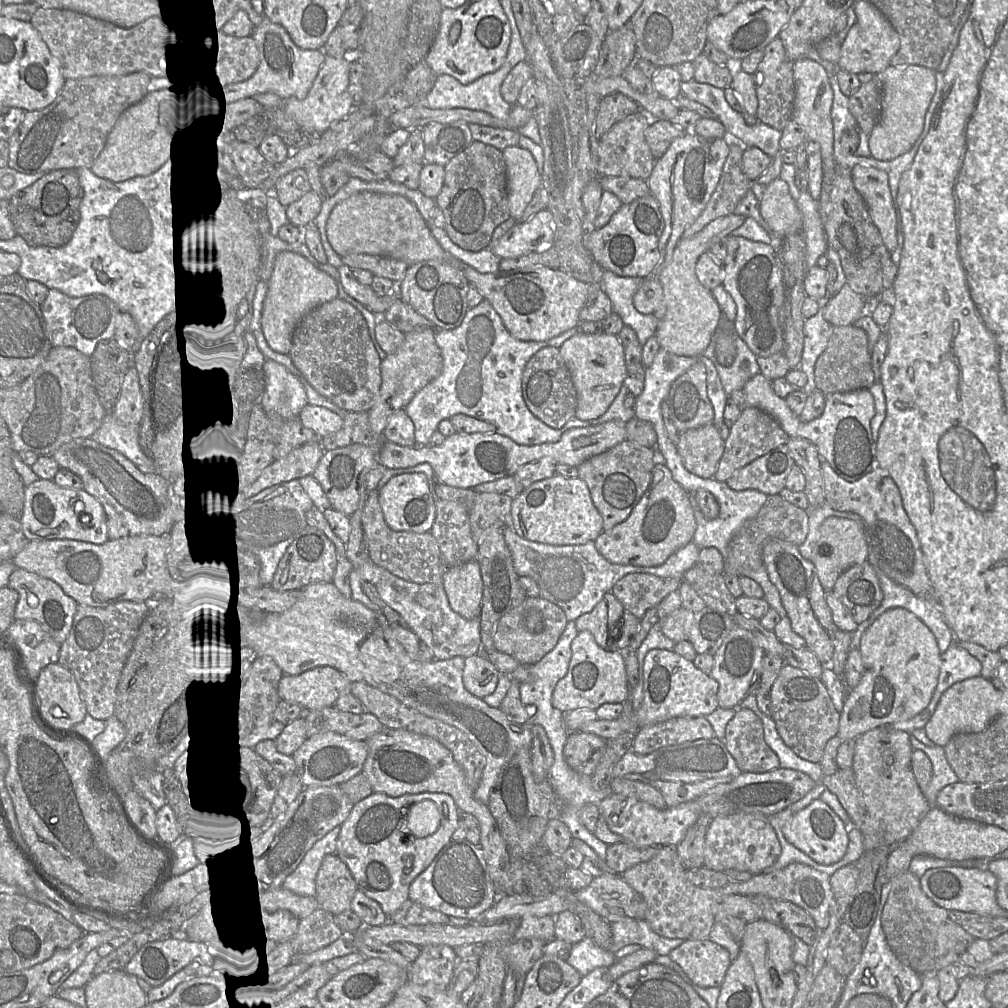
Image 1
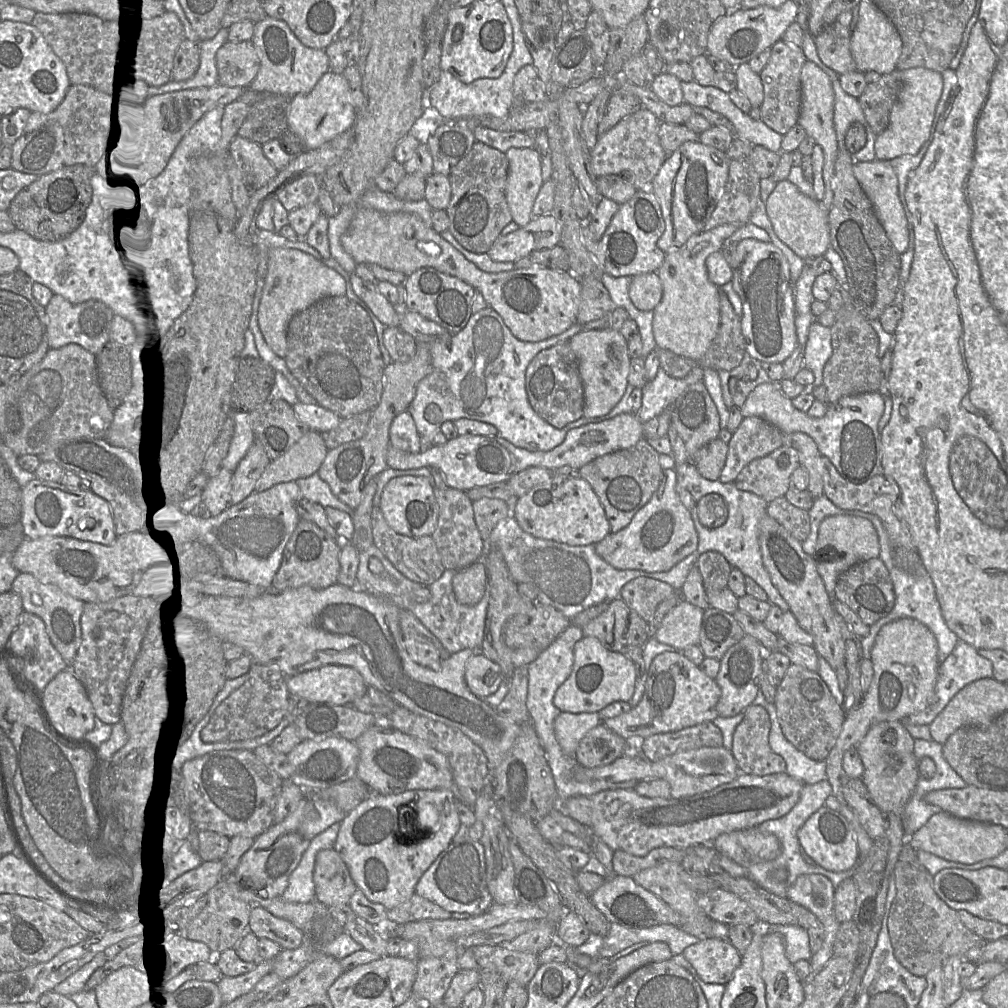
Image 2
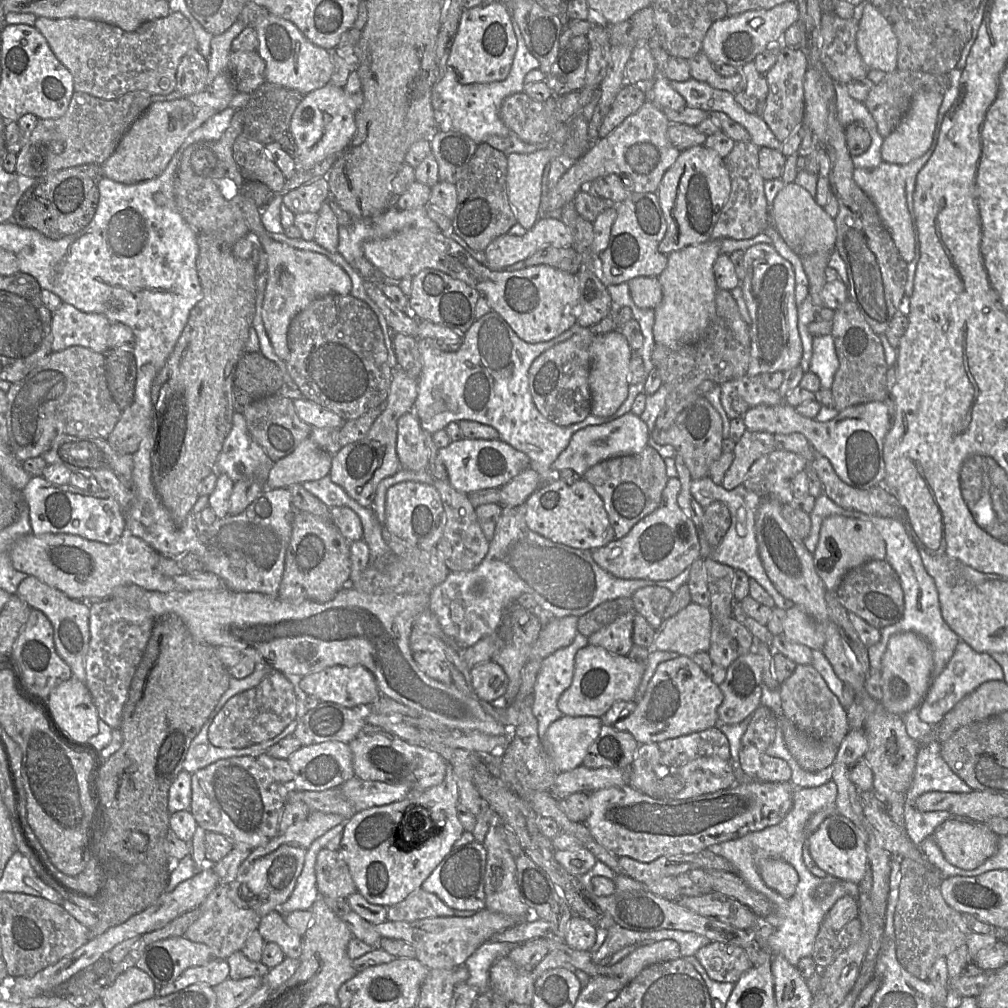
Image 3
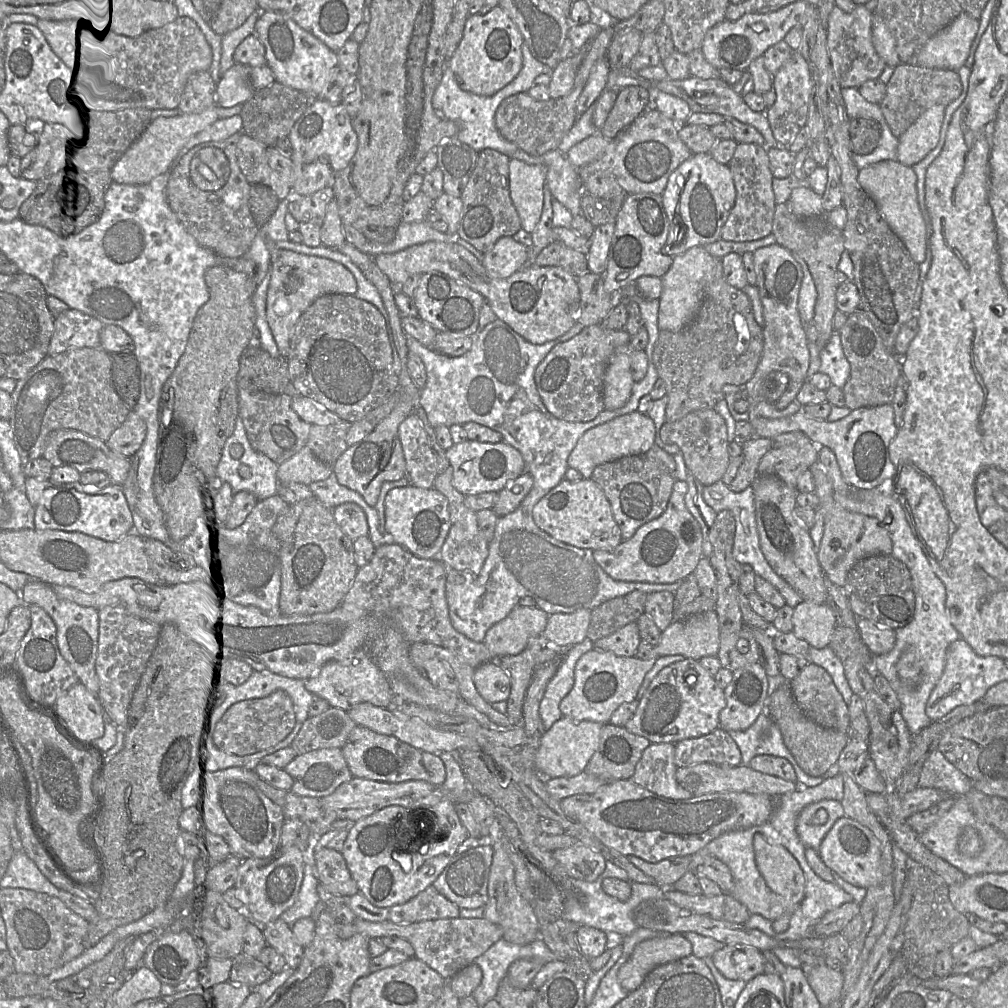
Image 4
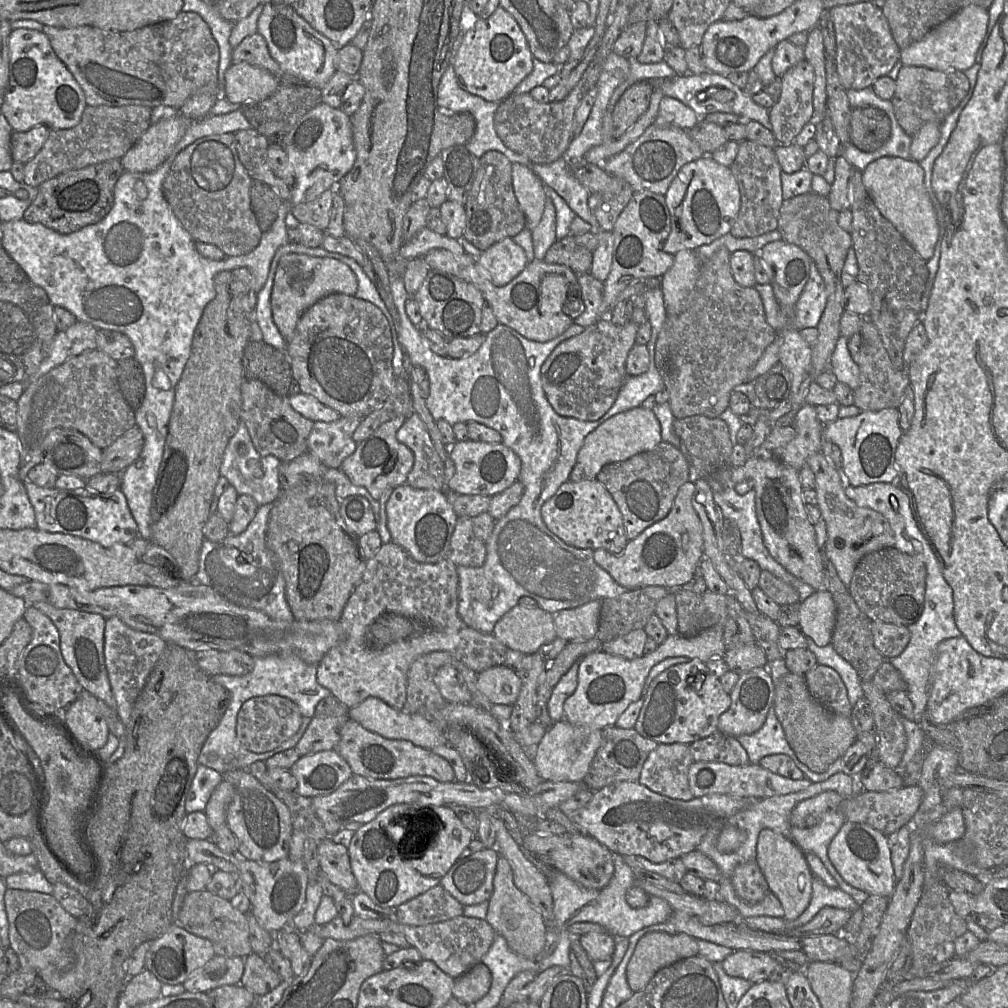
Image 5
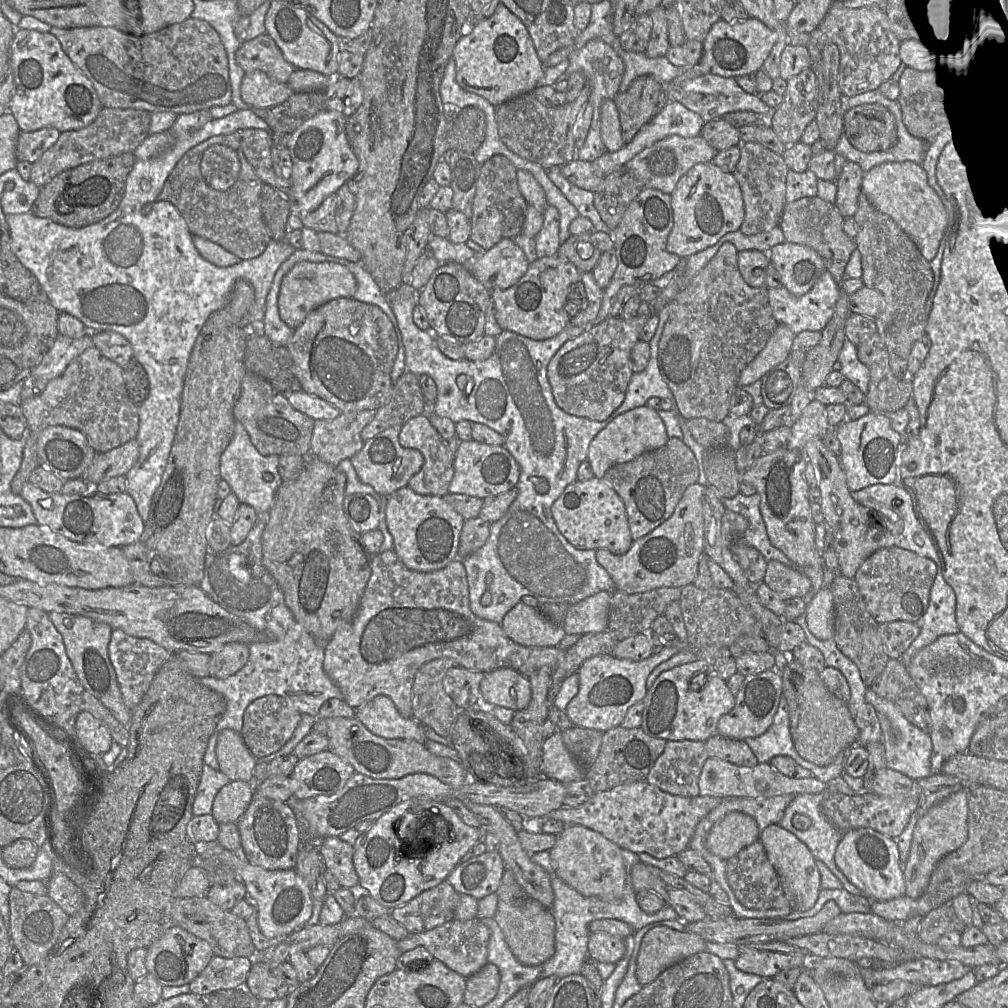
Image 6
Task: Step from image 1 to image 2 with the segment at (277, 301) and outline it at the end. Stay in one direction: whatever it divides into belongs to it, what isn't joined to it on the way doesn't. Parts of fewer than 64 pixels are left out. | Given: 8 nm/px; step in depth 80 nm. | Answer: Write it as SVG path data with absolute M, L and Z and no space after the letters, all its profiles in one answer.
M271 249L268 272L258 310L259 327L269 348L285 359L287 328L292 317L323 297L344 296L345 293L345 279L313 256L297 249Z

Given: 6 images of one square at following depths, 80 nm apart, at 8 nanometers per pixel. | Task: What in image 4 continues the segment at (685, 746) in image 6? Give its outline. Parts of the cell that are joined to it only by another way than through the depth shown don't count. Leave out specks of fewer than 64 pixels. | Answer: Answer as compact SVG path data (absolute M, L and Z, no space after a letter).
M651 743L642 753L631 780L644 789L667 799L685 800L694 797L675 779L678 767L674 762L673 743Z

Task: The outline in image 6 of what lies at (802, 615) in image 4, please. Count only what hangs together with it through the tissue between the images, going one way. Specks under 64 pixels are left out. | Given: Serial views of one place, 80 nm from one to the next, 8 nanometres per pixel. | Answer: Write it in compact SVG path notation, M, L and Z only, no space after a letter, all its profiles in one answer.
M822 587L816 592L806 605L805 615L808 628L817 639L833 638L835 610L830 589Z

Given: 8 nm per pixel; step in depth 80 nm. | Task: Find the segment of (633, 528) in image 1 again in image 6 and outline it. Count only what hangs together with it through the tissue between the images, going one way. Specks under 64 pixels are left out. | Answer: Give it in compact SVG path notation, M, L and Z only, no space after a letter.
M694 483L683 493L673 514L647 535L633 541L629 550L615 555L597 549L596 560L610 575L615 591L637 594L662 587L684 587L693 584L700 557L704 553L702 498L707 484Z

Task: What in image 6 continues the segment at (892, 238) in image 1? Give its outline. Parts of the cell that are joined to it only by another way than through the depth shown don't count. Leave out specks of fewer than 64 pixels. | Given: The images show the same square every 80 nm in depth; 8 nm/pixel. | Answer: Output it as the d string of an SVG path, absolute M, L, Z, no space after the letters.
M904 161L875 166L864 174L862 191L880 212L895 221L927 261L934 259L940 244L947 239L951 215L942 198L929 185L921 164Z

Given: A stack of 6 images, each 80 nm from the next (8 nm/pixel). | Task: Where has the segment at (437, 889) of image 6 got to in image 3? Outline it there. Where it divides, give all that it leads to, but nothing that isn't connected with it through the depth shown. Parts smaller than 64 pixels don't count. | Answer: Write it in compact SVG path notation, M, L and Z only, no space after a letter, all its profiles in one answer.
M419 888L403 901L387 908L389 921L415 921L430 917L452 917L454 909L435 894Z

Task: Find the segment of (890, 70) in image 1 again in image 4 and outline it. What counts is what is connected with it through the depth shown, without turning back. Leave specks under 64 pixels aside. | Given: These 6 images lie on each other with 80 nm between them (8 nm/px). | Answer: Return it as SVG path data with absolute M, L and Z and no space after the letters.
M942 104L927 109L898 139L897 160L912 166L921 161L940 138L945 106Z

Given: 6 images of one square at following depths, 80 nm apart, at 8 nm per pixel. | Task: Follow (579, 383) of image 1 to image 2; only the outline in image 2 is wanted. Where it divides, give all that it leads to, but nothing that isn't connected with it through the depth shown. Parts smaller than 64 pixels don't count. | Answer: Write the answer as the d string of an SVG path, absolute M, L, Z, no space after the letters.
M608 328L580 331L568 342L577 357L579 375L583 384L583 417L600 417L609 413L620 401L628 385L631 364L628 341L619 331Z

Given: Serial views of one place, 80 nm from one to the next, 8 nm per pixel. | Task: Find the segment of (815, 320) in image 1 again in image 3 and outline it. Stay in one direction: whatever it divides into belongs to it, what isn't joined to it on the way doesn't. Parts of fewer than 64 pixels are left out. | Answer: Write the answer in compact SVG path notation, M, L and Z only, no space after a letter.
M813 336L810 371L820 378L821 388L831 388L838 367L839 360L833 336Z

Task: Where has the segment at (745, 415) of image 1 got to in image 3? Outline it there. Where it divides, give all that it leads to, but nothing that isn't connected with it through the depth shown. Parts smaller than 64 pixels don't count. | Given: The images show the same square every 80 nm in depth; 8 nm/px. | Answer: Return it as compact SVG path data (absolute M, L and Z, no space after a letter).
M749 429L744 432L736 442L733 462L722 481L722 486L726 490L742 485L752 464L762 456L776 450L774 435L770 432Z

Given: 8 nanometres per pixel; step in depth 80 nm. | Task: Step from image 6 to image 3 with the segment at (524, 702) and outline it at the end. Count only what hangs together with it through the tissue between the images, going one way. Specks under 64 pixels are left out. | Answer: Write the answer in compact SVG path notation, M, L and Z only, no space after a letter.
M493 660L473 666L470 674L476 694L487 702L496 700L507 691L507 675L503 668Z

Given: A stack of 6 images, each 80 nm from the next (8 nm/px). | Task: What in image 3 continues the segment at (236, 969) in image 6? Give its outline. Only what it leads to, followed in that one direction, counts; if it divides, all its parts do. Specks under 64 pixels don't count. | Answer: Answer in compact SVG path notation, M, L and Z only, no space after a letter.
M212 959L204 965L186 969L175 981L161 987L157 991L157 996L167 996L192 984L202 983L215 987L229 978L229 971L230 967L226 960Z

